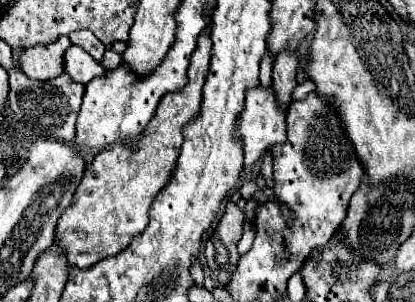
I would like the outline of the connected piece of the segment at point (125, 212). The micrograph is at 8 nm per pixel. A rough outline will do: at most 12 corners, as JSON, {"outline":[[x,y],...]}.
{"outline":[[211,40],[187,86],[133,144],[95,154],[55,238],[69,264],[115,256],[147,228],[183,128],[199,112]]}

